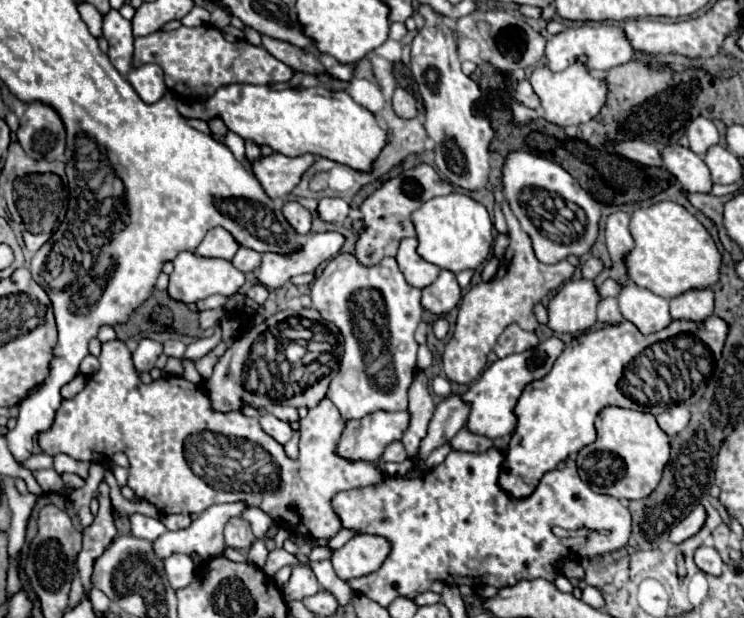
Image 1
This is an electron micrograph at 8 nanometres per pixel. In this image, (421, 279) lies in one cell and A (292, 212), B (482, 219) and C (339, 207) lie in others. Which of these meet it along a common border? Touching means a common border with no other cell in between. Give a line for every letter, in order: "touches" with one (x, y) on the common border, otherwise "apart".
A: apart
B: touches (422, 257)
C: apart

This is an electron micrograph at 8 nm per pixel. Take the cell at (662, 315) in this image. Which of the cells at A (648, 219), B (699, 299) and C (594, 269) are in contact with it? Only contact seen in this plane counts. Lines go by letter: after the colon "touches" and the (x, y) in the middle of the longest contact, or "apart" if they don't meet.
A: touches (649, 289)
B: touches (669, 310)
C: apart

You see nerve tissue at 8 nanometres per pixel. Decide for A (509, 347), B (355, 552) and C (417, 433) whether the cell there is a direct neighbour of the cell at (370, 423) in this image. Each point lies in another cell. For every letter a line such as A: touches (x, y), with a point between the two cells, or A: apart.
A: apart
B: apart
C: touches (408, 425)

